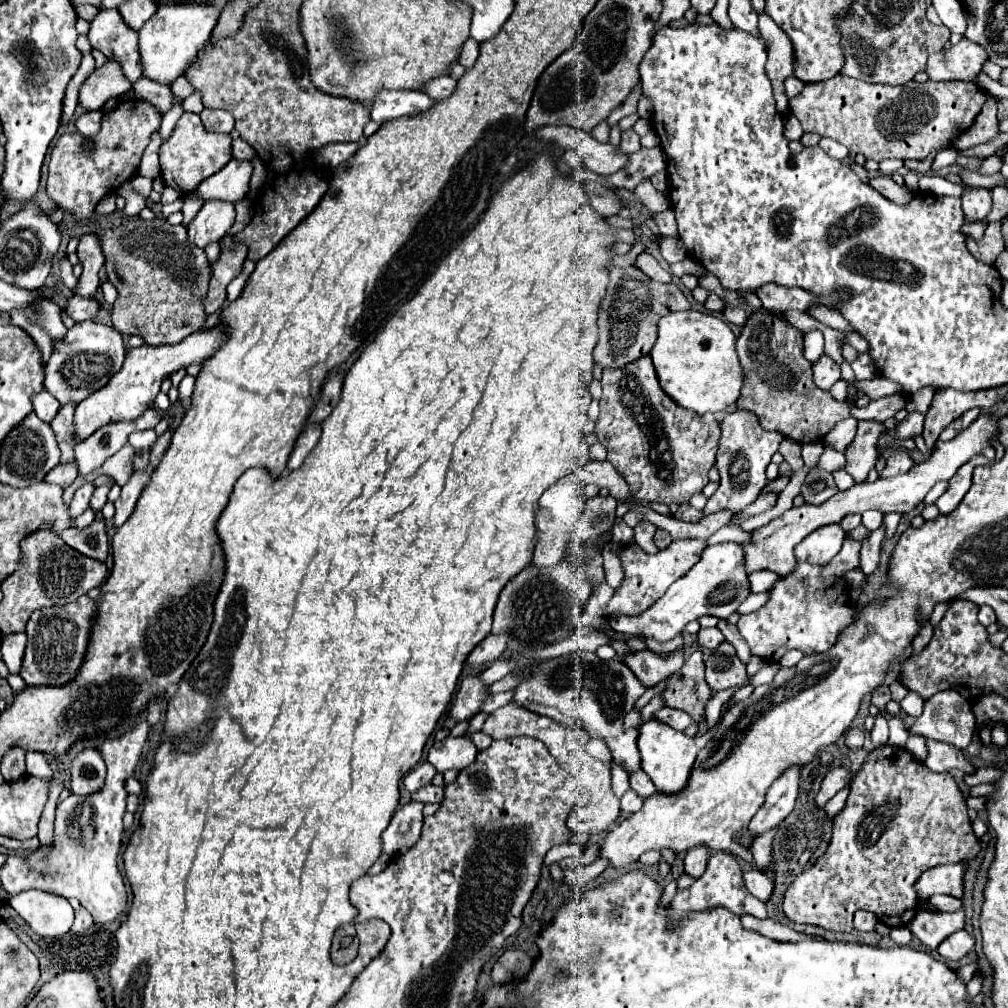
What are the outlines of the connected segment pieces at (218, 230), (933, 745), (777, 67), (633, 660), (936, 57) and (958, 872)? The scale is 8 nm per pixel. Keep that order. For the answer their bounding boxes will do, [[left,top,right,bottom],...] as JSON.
[[187,201,235,247],[925,739,973,773],[759,13,795,115],[621,649,685,687],[925,37,985,81],[915,863,963,899]]

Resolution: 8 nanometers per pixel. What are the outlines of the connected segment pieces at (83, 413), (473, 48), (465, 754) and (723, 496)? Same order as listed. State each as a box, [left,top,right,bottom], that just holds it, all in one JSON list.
[[73,323,229,441],[457,37,479,67],[429,735,477,773],[703,409,783,515]]

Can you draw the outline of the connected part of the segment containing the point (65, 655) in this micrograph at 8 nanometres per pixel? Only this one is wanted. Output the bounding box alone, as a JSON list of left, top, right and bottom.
[19,595,95,685]

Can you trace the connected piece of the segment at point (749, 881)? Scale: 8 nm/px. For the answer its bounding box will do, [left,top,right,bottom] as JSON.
[743,869,773,901]

